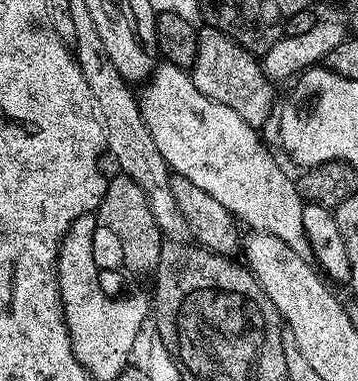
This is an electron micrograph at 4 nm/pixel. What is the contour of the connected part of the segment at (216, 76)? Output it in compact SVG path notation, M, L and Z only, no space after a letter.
M203 24L198 29L198 54L189 75L199 91L208 95L208 99L224 103L224 107L232 107L232 111L236 111L236 115L240 115L240 119L253 129L261 130L269 113L276 107L275 86L264 75L261 60L211 25Z

